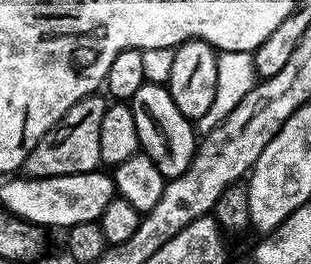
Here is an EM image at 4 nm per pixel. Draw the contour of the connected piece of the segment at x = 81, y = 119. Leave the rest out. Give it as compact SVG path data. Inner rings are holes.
M89 95L83 97L50 132L28 152L22 166L23 172L29 177L57 177L63 173L91 173L101 168L100 159L100 128L102 115L106 108L103 96Z

